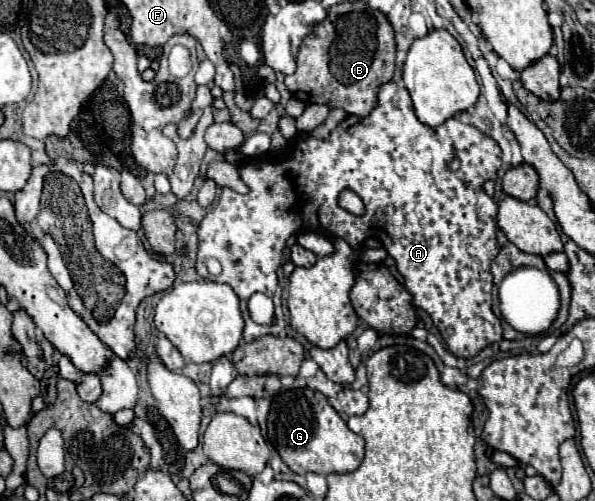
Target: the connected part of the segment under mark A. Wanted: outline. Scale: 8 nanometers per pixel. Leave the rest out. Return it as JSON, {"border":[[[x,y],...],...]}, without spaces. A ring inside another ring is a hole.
{"border":[[[387,81],[379,87],[377,107],[367,117],[347,115],[329,135],[327,141],[319,141],[307,133],[301,133],[287,143],[285,151],[269,153],[265,159],[257,159],[241,165],[239,177],[251,191],[239,195],[231,189],[223,189],[217,207],[213,207],[197,227],[199,249],[197,249],[197,273],[213,283],[227,283],[241,299],[241,313],[245,319],[243,339],[249,343],[265,335],[283,335],[288,323],[282,309],[282,287],[277,270],[281,266],[281,251],[285,241],[301,231],[313,231],[323,237],[345,239],[353,249],[359,249],[367,239],[377,239],[383,249],[395,259],[397,271],[405,279],[405,289],[413,295],[413,307],[427,311],[447,343],[449,353],[457,359],[471,359],[485,347],[503,339],[501,321],[491,311],[491,289],[493,275],[489,271],[491,261],[499,253],[497,245],[497,203],[483,191],[487,179],[495,179],[501,169],[499,145],[475,129],[457,119],[447,119],[439,127],[427,127],[419,123],[411,109],[411,97],[403,85]],[[457,139],[457,155],[461,161],[459,171],[449,171],[447,161],[453,155]],[[343,189],[355,191],[365,203],[365,215],[355,217],[353,213],[337,205],[337,197]],[[215,257],[223,265],[221,275],[207,273],[205,259]],[[253,293],[265,293],[275,303],[275,323],[257,325],[247,313],[247,299]]]}

